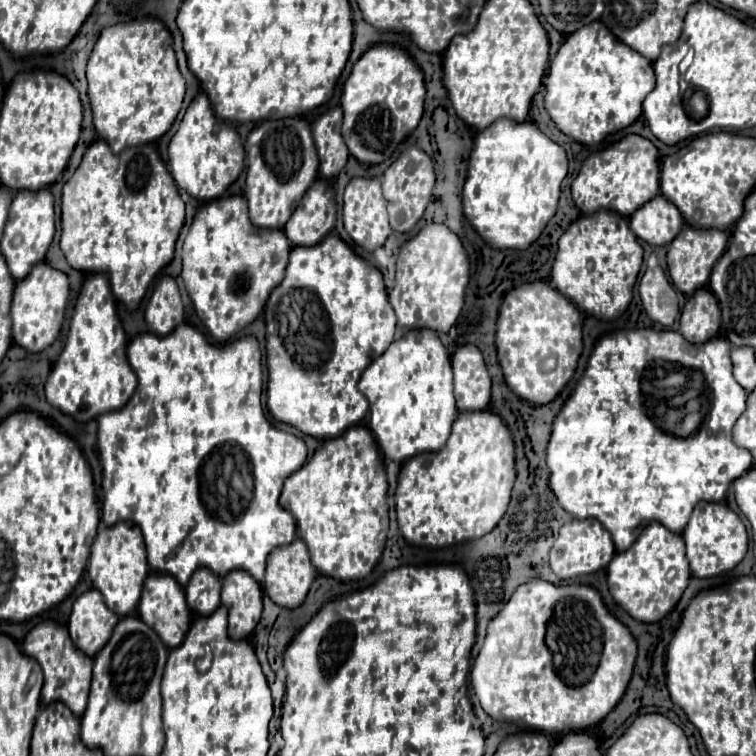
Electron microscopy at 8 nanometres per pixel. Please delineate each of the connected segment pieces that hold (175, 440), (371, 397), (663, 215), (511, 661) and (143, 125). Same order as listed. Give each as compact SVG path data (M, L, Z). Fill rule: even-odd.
M180 325L174 333L170 333L170 337L158 337L152 333L144 333L138 335L136 339L132 339L132 343L128 345L128 361L138 377L138 391L144 395L144 401L140 403L140 407L128 407L128 403L118 409L118 411L110 411L98 417L98 453L100 453L100 463L102 463L102 489L104 489L104 505L102 505L102 521L104 525L116 525L118 521L134 521L144 535L146 541L146 549L148 549L148 563L152 571L158 573L166 573L172 575L182 587L188 585L192 573L200 567L210 569L214 575L218 577L226 577L226 573L234 571L234 569L242 569L246 573L250 573L258 583L264 581L264 567L266 567L266 557L272 549L280 547L280 545L290 545L296 539L296 521L294 517L280 507L278 499L282 493L282 485L284 479L290 477L290 473L298 471L304 463L306 463L306 445L300 437L296 435L288 435L280 429L276 429L264 415L262 405L260 405L260 379L262 379L262 353L260 353L260 345L256 341L256 337L242 337L236 339L234 343L230 343L224 349L218 349L216 345L208 343L208 339L194 327L190 325ZM204 483L216 483L218 491L222 489L222 499L220 501L230 501L230 513L236 515L232 517L230 523L220 521L216 515L212 515L204 503L202 503L202 491L200 487Z
M430 329L408 331L374 359L358 381L358 391L370 403L368 427L374 433L384 457L404 463L418 453L440 451L448 437L458 409L452 393L452 367L446 347Z
M662 195L648 201L630 217L630 229L634 235L654 247L668 245L682 231L682 225L684 219L680 211Z
M532 579L520 585L504 609L488 623L488 635L470 671L470 681L482 709L492 719L516 723L524 731L532 729L546 735L566 735L570 731L586 731L606 719L630 683L634 661L634 637L608 613L594 587L556 587L548 581Z
M158 19L106 27L88 59L86 77L96 133L114 153L160 139L178 117L186 93L172 49L172 35Z

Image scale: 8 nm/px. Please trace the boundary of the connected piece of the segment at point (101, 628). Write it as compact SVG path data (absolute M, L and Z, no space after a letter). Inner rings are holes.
M90 589L74 601L72 615L68 621L70 639L76 649L80 649L86 657L94 657L102 645L110 639L114 625L118 623L118 615L110 613L102 601L102 593Z

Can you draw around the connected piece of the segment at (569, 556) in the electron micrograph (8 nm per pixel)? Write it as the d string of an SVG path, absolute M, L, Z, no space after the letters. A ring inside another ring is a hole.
M574 519L562 525L560 535L550 549L550 567L558 575L558 579L574 579L604 569L612 561L614 553L616 549L610 533L596 519Z

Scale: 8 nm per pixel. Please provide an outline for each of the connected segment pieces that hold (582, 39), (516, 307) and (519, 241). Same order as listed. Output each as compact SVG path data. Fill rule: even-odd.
M594 21L562 43L550 63L544 85L544 107L554 125L574 141L592 147L640 117L642 101L654 89L656 79L646 57L618 41L600 21Z
M544 281L512 289L500 307L496 349L506 385L530 405L546 405L562 393L582 353L582 321L578 307Z
M498 119L488 129L480 131L470 153L468 177L462 191L462 209L474 231L494 249L528 249L544 231L548 221L556 215L560 185L568 173L568 159L564 149L550 141L534 123L516 123Z

